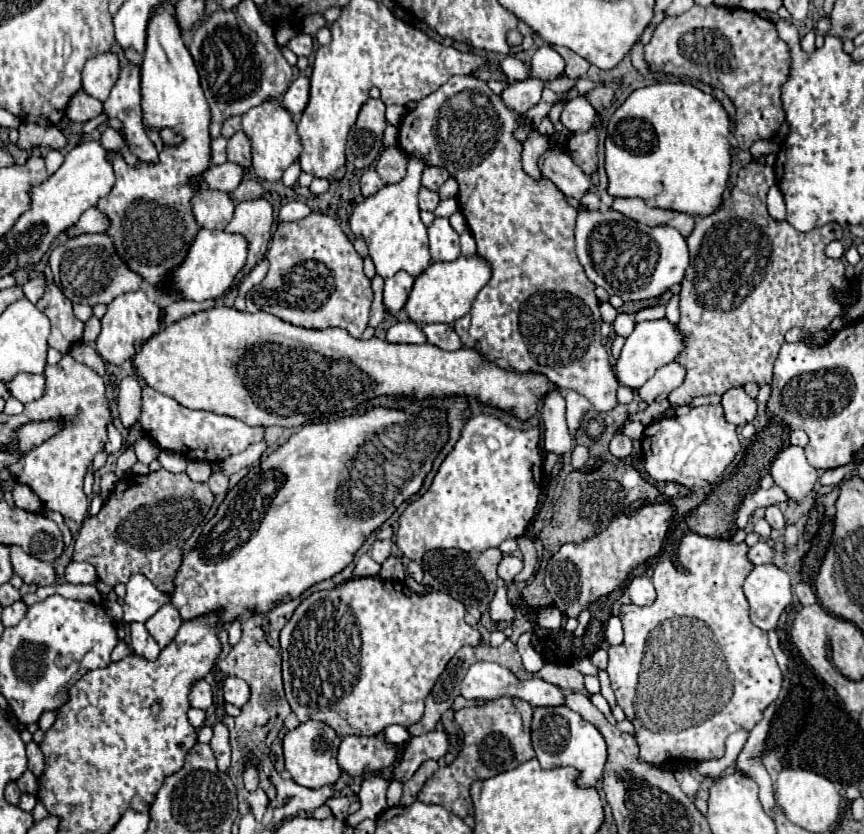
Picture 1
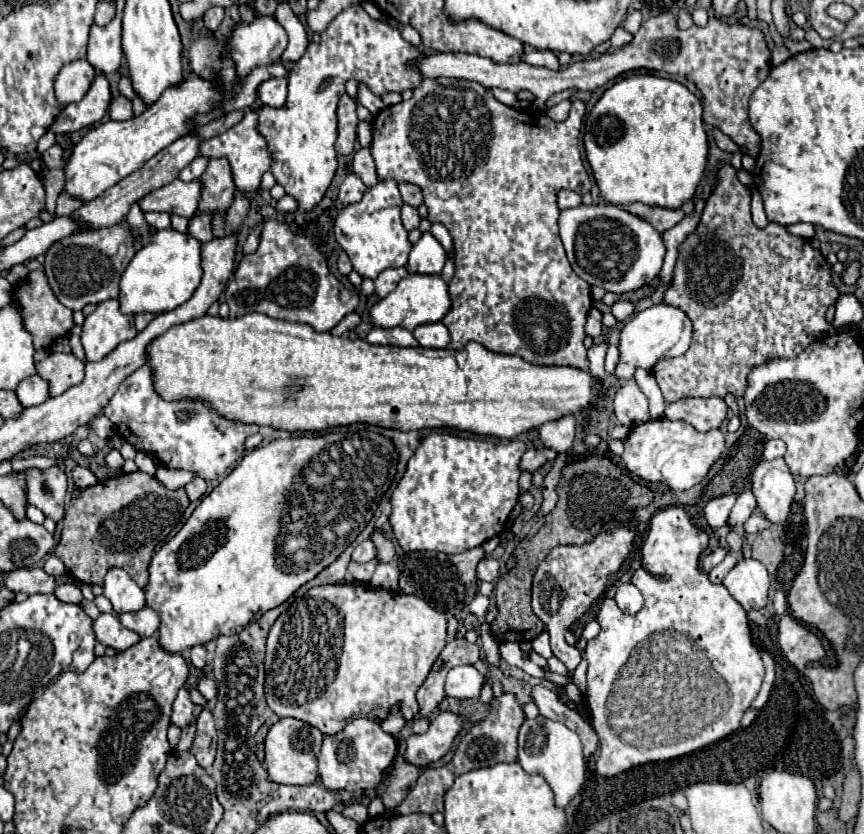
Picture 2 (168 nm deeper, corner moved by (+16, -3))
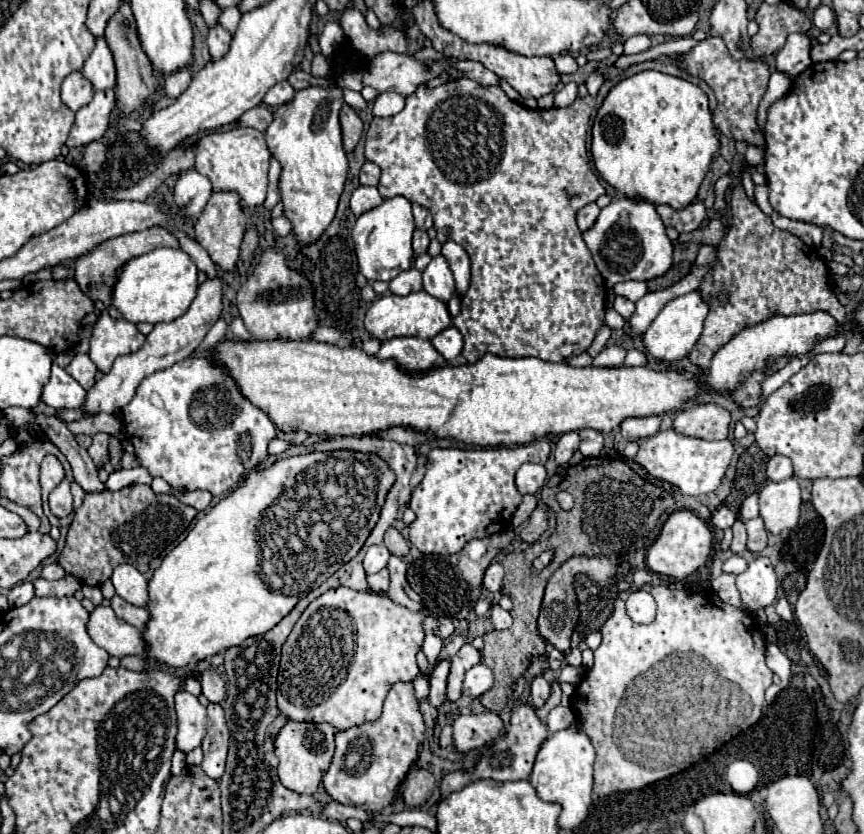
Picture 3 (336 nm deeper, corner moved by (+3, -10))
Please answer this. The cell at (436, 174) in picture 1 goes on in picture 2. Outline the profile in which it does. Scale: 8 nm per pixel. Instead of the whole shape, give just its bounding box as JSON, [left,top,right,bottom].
[400,183,422,207]

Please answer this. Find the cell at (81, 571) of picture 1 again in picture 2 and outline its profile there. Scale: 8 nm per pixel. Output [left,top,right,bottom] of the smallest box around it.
[42,555,64,577]

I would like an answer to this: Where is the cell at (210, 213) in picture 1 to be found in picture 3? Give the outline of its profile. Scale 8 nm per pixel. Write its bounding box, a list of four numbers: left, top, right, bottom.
[163,68,191,98]

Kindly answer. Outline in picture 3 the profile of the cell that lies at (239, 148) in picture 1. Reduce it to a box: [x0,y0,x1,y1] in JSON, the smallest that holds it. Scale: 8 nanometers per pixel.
[195,192,247,270]

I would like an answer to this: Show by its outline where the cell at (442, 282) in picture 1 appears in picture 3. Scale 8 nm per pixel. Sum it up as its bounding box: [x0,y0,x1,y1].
[365,290,451,340]

